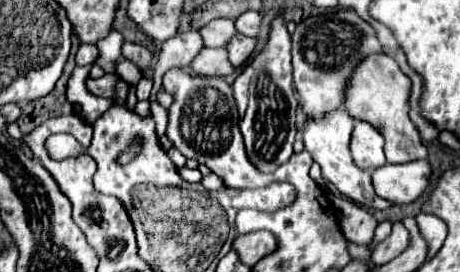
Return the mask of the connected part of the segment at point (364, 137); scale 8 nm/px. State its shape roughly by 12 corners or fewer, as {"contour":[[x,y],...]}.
{"contour":[[355,121],[351,157],[361,169],[385,165],[383,135]]}

